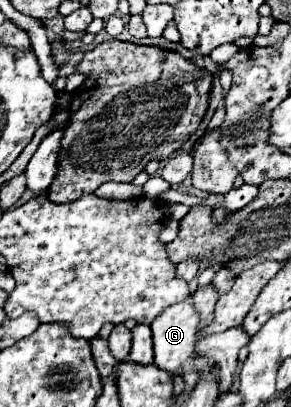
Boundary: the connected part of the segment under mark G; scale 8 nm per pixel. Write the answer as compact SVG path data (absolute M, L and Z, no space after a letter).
M191 296L185 302L167 306L151 324L155 366L175 374L191 358L197 342L199 312Z

